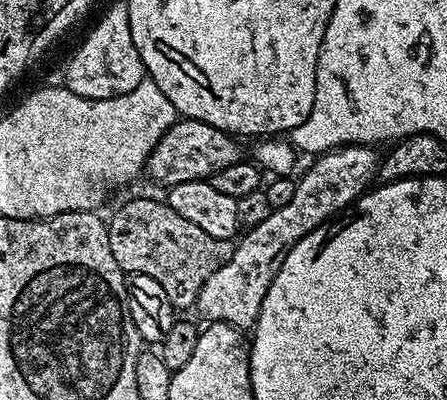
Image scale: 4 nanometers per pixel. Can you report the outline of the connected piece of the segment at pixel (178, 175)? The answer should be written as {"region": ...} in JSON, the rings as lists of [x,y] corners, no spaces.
{"region":[[[179,118],[149,154],[145,172],[162,186],[206,180],[217,174],[217,170],[225,170],[225,166],[233,166],[240,160],[239,144],[229,132],[217,130],[200,120]]]}

